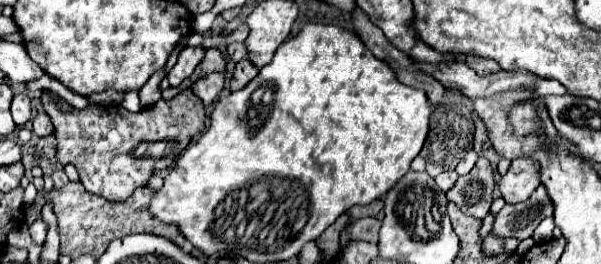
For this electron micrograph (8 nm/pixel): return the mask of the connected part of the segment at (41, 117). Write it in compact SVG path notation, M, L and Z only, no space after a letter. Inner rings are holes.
M46 112L36 114L36 118L34 118L34 134L36 136L50 136L50 134L54 134L54 126L52 126L50 116Z

